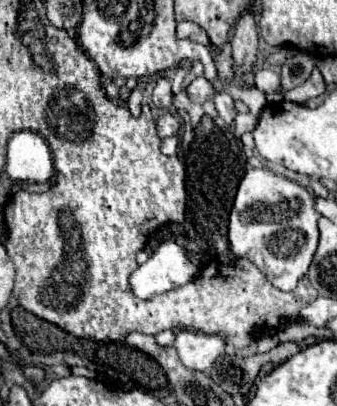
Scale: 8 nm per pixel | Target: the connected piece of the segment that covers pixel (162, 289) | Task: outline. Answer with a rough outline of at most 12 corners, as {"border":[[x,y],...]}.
{"border":[[166,241],[130,275],[150,299],[194,281],[184,247]]}

